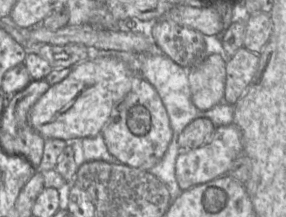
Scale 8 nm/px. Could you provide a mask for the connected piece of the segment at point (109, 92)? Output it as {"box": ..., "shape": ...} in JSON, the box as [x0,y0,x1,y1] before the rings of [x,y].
{"box":[29,57,135,143],"shape":[[[116,57],[86,59],[78,63],[61,82],[50,86],[39,98],[29,113],[29,123],[44,139],[62,139],[68,143],[75,138],[94,137],[101,132],[112,110],[129,93],[134,79],[135,72]]]}

